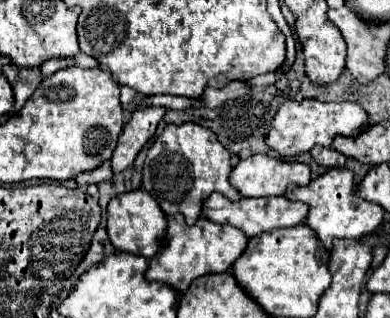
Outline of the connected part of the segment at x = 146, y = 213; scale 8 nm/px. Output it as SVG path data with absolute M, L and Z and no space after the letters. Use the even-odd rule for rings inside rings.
M134 190L130 194L120 194L110 200L108 204L108 222L106 230L110 236L110 242L116 250L132 252L144 258L152 258L158 252L158 246L162 246L162 234L166 234L166 214L162 214L162 208L146 190Z

